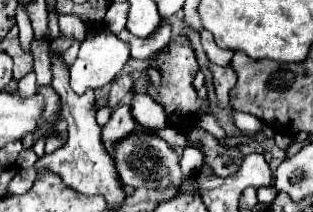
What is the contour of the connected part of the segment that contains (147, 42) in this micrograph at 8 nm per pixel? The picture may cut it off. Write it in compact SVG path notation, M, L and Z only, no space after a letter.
M164 23L156 30L155 34L144 39L132 36L126 30L122 30L118 34L118 38L122 38L124 42L130 44L132 58L136 58L136 60L148 60L150 56L158 54L169 43L171 40L171 26Z

